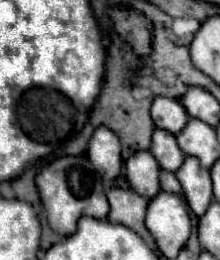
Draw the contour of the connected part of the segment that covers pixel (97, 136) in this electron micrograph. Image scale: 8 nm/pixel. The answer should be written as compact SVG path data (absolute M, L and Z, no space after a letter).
M98 126L90 138L88 158L94 166L94 170L98 170L98 174L102 174L104 180L118 178L120 170L122 170L118 136L110 128Z

